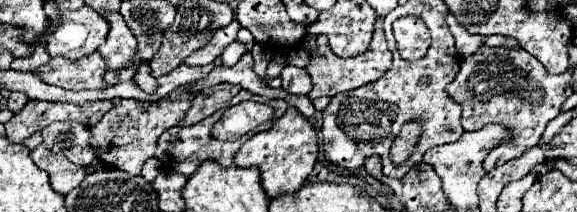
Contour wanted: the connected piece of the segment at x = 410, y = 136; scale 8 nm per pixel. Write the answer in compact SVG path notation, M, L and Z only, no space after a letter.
M410 121L400 129L400 133L394 137L394 145L392 145L392 153L390 153L394 165L404 165L408 161L414 147L418 145L418 139L422 133L424 133L424 129L416 121Z

